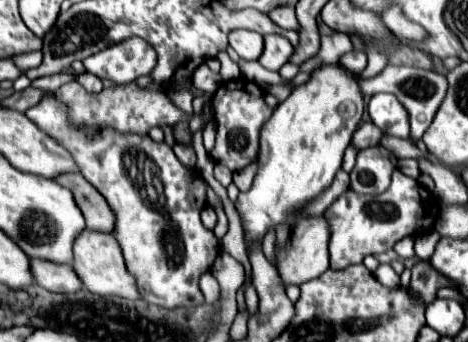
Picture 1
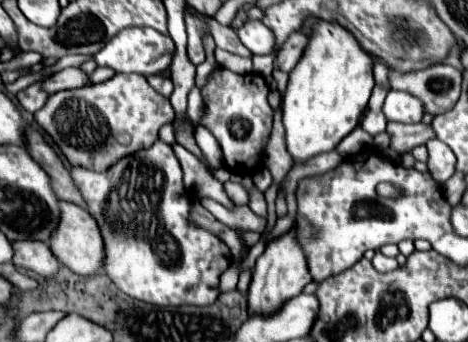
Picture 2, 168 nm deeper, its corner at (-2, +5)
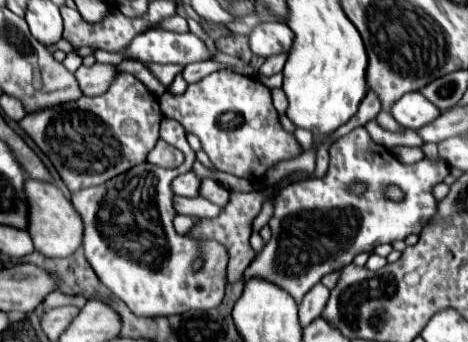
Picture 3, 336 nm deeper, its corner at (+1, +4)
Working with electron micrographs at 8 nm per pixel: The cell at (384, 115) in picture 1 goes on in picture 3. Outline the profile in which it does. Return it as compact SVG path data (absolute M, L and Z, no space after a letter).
M410 92L396 100L390 108L390 114L394 120L410 130L418 130L420 126L432 122L436 116L440 116L440 110L432 106L420 92Z

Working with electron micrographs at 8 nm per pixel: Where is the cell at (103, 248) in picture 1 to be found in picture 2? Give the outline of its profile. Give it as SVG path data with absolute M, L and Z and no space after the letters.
M59 199L59 207L61 207L61 219L49 241L51 253L59 259L59 263L69 267L77 275L103 273L103 267L101 267L103 265L103 237L99 235L99 225L83 207L75 203Z

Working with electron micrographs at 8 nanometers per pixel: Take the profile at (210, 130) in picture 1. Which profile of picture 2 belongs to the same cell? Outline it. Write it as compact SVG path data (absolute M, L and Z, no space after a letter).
M201 125L195 127L195 141L197 141L197 145L199 145L199 149L211 169L217 169L223 165L221 163L221 147L219 147L217 139L205 127L201 127Z

